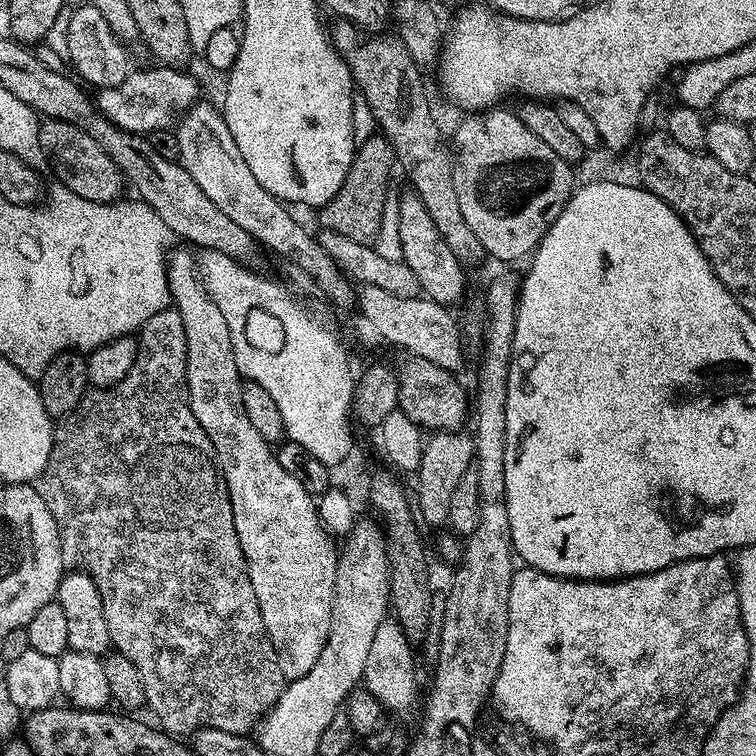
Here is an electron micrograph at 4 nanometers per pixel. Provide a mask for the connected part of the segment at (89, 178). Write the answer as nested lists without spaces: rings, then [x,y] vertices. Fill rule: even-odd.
[[[45,119],[40,125],[40,144],[49,157],[52,155],[60,163],[56,170],[67,191],[99,204],[115,203],[123,195],[122,188],[125,188],[126,181],[120,169],[80,124]]]

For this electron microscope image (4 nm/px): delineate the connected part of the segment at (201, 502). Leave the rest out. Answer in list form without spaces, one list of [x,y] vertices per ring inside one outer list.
[[[175,306],[158,310],[154,318],[140,325],[138,343],[140,349],[134,358],[134,366],[130,366],[130,374],[126,374],[122,382],[109,388],[92,388],[85,392],[80,399],[80,405],[55,425],[53,448],[50,450],[48,465],[39,476],[38,491],[46,506],[50,506],[50,514],[54,514],[58,522],[60,542],[65,553],[72,555],[73,552],[80,563],[77,565],[98,586],[98,594],[102,598],[106,614],[106,626],[112,639],[111,647],[130,658],[134,666],[138,666],[138,674],[142,674],[144,699],[147,707],[152,707],[153,714],[160,719],[159,727],[169,734],[191,734],[198,728],[217,728],[244,734],[284,694],[286,681],[282,674],[280,656],[264,628],[262,610],[258,606],[258,598],[254,598],[254,586],[250,586],[248,563],[242,554],[238,530],[234,530],[234,510],[228,497],[228,487],[224,485],[224,478],[220,475],[216,462],[216,451],[206,430],[202,430],[198,418],[194,418],[194,410],[188,404],[188,347],[186,330],[182,326],[182,314]]]

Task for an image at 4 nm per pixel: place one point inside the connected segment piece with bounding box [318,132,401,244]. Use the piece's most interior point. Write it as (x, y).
(357, 212)

